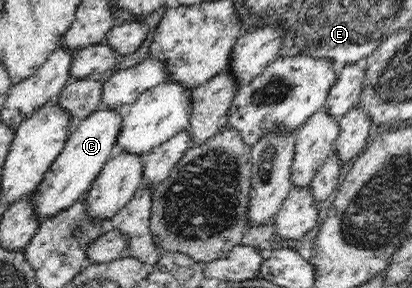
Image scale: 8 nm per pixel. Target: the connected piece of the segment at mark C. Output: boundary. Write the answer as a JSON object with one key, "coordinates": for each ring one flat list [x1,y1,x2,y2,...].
{"coordinates":[[128,106,120,109,102,107,96,109,86,118,79,120,75,130,68,136,60,156,52,162,48,173,44,176,42,184,35,191,34,212,37,218,46,218,63,211,68,205,74,204,76,199,88,193,96,178,100,175,103,166,109,161,116,151,118,136,122,130,123,114]]}

